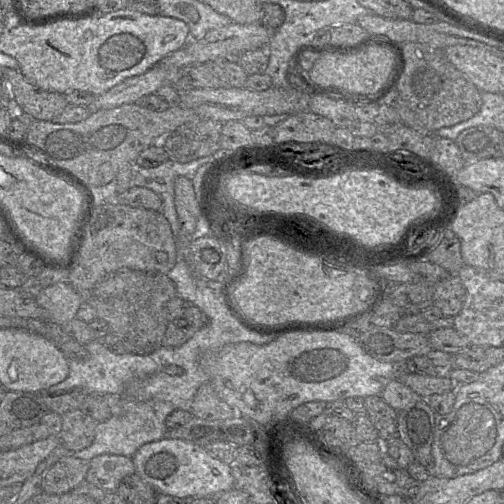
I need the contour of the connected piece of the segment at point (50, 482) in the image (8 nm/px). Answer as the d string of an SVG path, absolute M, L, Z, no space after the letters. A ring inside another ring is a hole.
M65 456L54 463L43 478L42 490L48 494L72 491L85 481L89 461L74 456Z

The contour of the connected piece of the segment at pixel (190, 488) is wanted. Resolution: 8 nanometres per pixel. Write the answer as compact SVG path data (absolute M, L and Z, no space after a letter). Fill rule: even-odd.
M162 438L142 445L132 456L135 473L152 485L159 493L173 497L215 497L234 488L231 465L206 450L205 446L176 438Z

